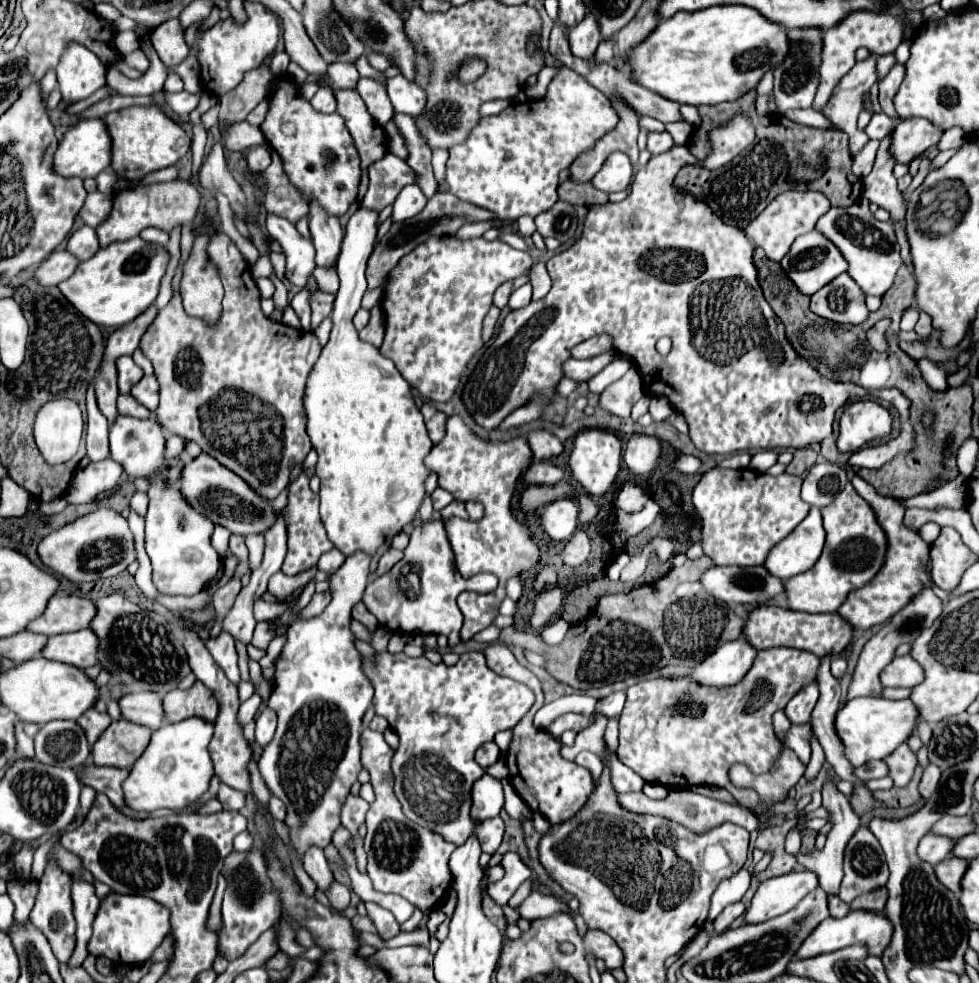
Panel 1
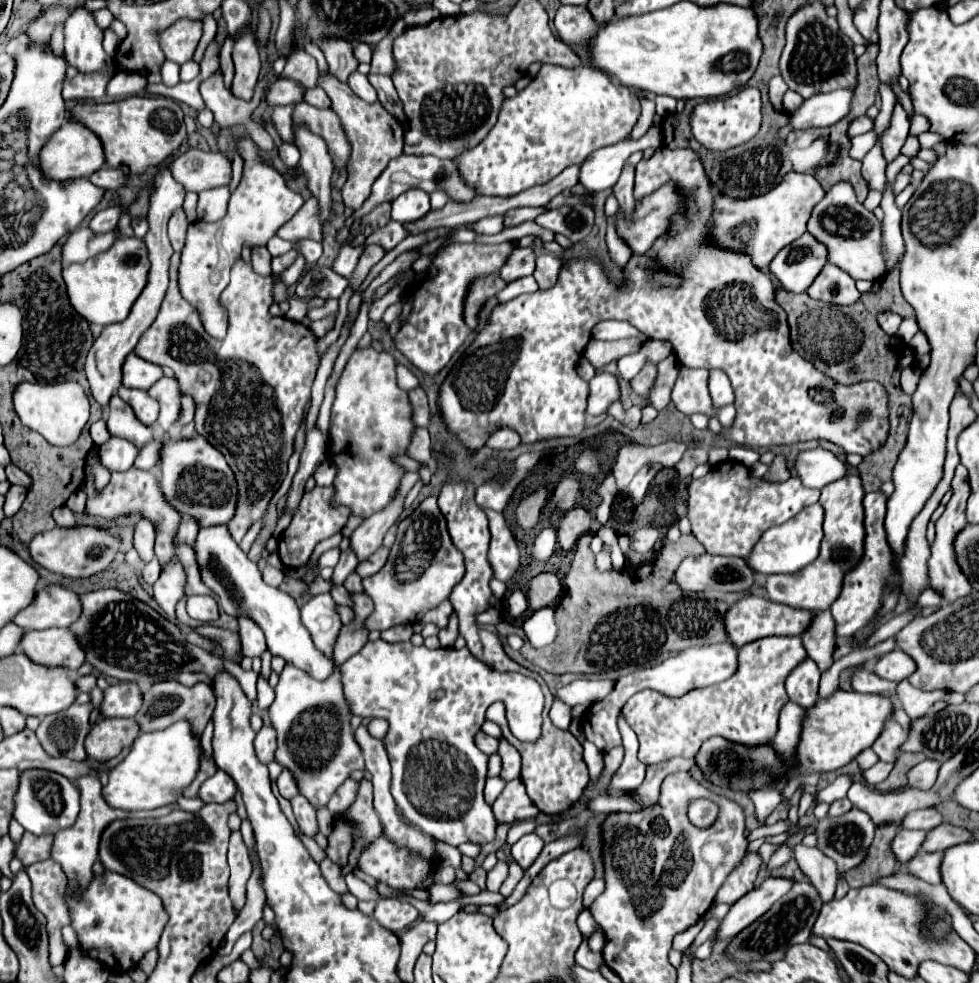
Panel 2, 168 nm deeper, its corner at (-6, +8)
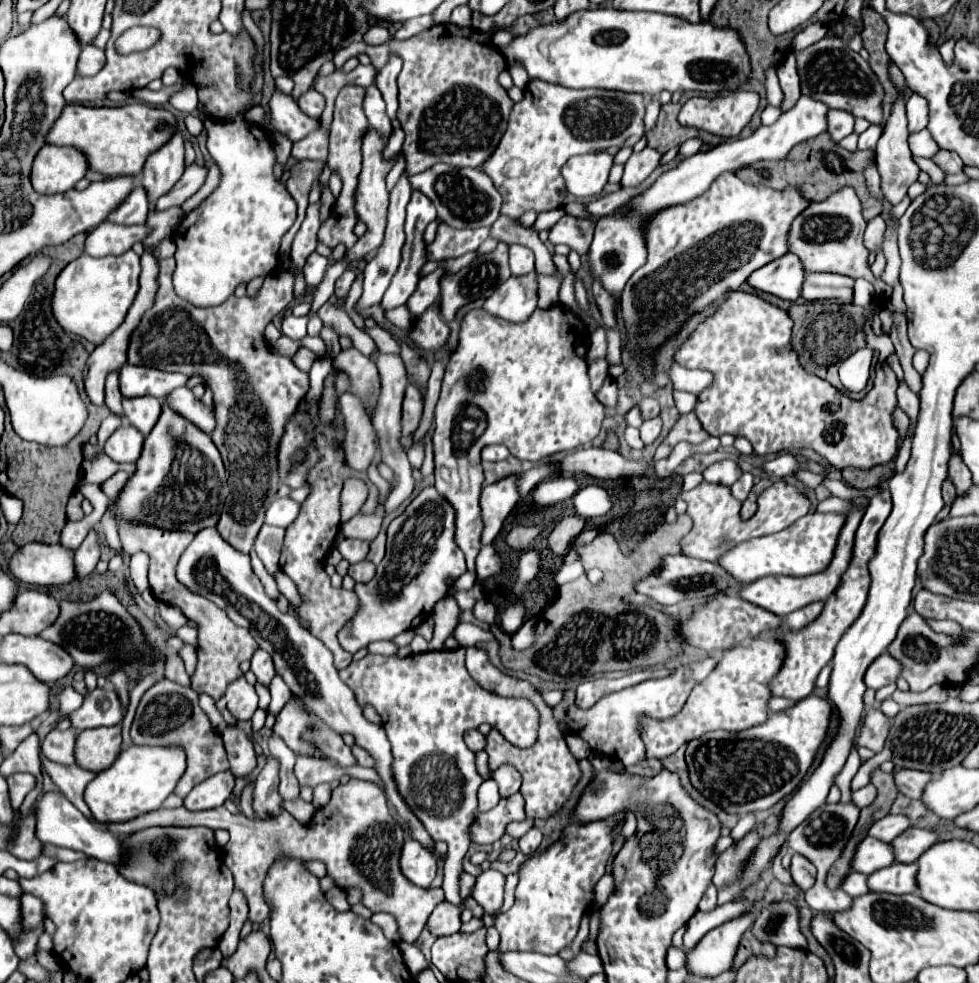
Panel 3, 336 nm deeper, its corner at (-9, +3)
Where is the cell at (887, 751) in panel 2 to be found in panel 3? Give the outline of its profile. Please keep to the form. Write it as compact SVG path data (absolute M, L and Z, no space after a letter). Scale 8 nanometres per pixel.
M867 709L861 735L857 737L859 747L867 747L873 753L879 753L891 731L891 719L879 709Z

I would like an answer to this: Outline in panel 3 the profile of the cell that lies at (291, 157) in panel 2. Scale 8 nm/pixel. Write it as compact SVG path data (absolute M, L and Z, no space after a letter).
M319 129L319 133L311 133L311 137L305 137L297 143L293 143L291 157L293 159L327 159L327 133L325 129Z

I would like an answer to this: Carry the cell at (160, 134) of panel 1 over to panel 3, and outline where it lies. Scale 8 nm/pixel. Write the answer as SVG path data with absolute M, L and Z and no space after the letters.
M71 103L51 127L47 143L77 147L87 153L91 169L103 173L105 177L135 177L141 175L147 157L171 141L177 131L177 117L163 107L149 107L145 103L123 107L85 107Z

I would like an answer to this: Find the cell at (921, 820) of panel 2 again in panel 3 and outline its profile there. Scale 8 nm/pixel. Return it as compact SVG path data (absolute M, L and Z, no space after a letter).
M887 815L887 817L883 817L883 819L879 819L871 825L869 835L891 843L895 837L905 833L909 827L911 827L909 817L905 817L905 815Z

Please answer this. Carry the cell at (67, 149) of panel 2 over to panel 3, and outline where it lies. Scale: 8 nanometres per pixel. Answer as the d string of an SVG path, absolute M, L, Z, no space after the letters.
M45 145L39 151L39 157L35 157L31 183L35 185L35 191L55 195L75 187L75 183L83 179L87 171L87 157L79 149Z

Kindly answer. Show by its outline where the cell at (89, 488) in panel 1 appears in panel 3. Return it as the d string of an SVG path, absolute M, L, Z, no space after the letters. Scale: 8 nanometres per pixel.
M121 425L105 443L105 453L115 463L135 463L141 457L145 437L133 425Z

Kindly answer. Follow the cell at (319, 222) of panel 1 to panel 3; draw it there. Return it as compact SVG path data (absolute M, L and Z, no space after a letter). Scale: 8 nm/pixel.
M275 91L269 107L271 107L269 115L273 119L273 127L283 135L287 135L291 141L305 139L309 133L319 129L319 121L313 117L307 117L293 101L291 95L283 95Z

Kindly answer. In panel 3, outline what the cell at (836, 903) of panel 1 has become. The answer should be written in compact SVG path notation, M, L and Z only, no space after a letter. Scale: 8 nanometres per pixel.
M795 853L793 859L791 859L791 877L793 877L793 881L803 891L807 891L807 889L811 889L815 885L815 875L817 875L815 865L809 859L805 859L803 855Z

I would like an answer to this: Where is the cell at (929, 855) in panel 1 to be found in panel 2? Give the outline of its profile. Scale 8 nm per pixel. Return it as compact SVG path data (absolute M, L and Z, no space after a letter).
M898 830L894 840L890 842L890 852L898 864L904 864L910 860L918 850L924 840L926 832L922 830Z

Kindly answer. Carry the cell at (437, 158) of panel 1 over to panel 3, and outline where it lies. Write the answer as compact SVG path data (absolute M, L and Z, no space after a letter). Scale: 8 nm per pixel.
M437 219L437 237L427 245L429 261L443 261L451 257L461 257L469 251L475 251L489 235L491 227L479 229L455 229Z

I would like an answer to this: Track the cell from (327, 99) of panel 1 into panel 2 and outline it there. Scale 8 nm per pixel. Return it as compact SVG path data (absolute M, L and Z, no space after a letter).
M320 86L308 88L304 92L304 102L308 102L310 106L316 106L316 108L330 108L330 100L328 100L326 92Z

